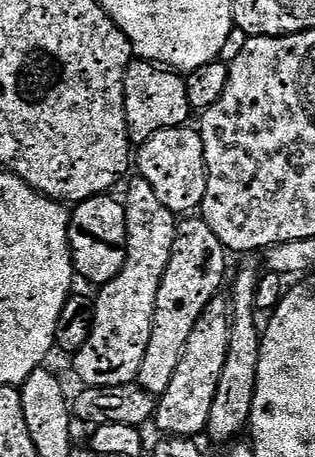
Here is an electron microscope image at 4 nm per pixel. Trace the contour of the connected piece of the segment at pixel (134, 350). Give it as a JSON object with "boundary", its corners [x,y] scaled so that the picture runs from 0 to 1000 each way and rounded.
{"boundary":[[[438,385],[419,387],[416,409],[403,416],[403,433],[397,431],[397,473],[403,475],[403,573],[378,602],[356,617],[340,619],[311,637],[314,652],[298,654],[302,665],[302,707],[295,709],[295,726],[283,735],[276,751],[232,779],[238,792],[238,818],[263,834],[267,847],[279,845],[413,845],[441,825],[441,807],[460,788],[460,770],[473,761],[473,744],[486,726],[486,700],[492,698],[492,676],[498,674],[498,639],[511,630],[511,617],[524,604],[524,595],[537,586],[537,565],[549,551],[549,534],[562,519],[562,473],[537,455],[524,455],[524,446],[511,446],[508,431],[498,420],[473,405],[457,389]]]}

